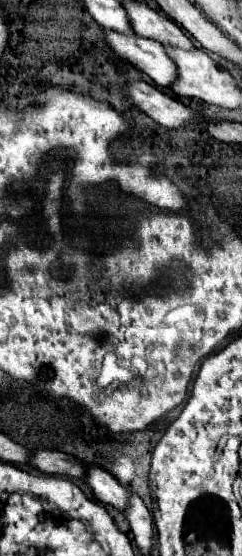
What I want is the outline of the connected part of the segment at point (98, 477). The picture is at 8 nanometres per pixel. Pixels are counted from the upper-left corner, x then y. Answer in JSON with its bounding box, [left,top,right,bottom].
[85,466,129,514]

